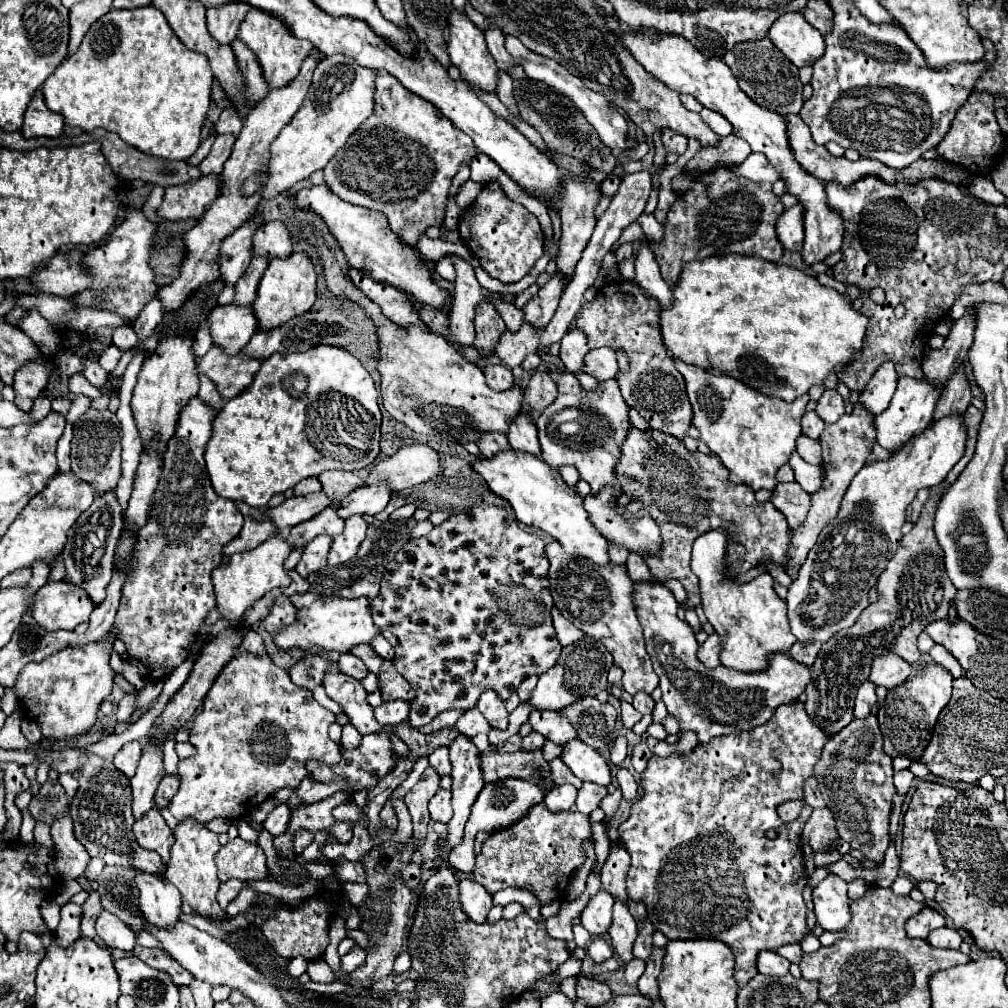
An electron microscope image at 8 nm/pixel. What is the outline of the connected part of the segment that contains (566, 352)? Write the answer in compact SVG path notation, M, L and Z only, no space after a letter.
M578 328L568 330L568 334L564 334L564 338L560 340L560 360L570 372L582 370L582 358L588 354L588 350L590 348L586 344L586 336Z

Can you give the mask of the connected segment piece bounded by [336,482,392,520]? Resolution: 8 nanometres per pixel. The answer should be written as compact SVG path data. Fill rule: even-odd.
M376 482L368 488L360 488L360 490L352 490L352 494L348 494L348 498L344 498L344 502L340 502L338 506L338 514L340 518L350 518L354 514L368 514L368 516L376 516L378 512L382 512L390 500L390 490L388 486L384 486L382 482Z

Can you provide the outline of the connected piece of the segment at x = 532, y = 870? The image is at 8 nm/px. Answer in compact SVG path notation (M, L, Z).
M536 804L530 812L516 824L492 832L478 856L474 868L474 880L482 884L488 894L502 888L526 888L530 890L542 906L554 900L566 900L566 888L572 872L580 868L586 860L582 842L592 838L589 817L580 812L552 814L544 804Z

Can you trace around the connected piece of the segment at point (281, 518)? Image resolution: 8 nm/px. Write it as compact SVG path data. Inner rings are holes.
M316 492L300 498L288 498L276 508L268 508L268 516L274 520L278 530L286 530L300 522L306 522L308 518L314 518L328 506L336 506L336 502L332 502L332 498L328 498L324 492Z

